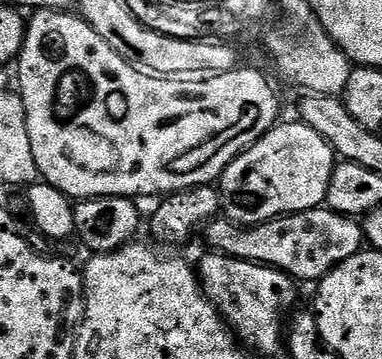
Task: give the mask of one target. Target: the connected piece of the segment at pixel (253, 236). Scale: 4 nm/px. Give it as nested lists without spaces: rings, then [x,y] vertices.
[[[326,206],[281,215],[268,223],[255,227],[241,227],[226,217],[216,217],[206,224],[208,248],[244,259],[250,263],[262,263],[277,267],[296,281],[324,279],[341,261],[349,261],[365,247],[365,227],[358,218],[342,215]]]

